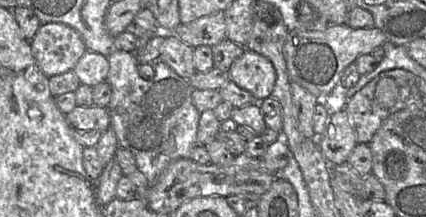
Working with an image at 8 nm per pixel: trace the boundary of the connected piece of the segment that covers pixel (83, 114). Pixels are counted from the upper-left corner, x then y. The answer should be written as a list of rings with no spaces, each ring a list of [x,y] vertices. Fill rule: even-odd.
[[[76,107],[65,114],[67,124],[75,140],[85,147],[94,147],[102,134],[110,128],[110,115],[106,107]]]

